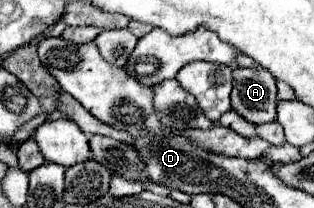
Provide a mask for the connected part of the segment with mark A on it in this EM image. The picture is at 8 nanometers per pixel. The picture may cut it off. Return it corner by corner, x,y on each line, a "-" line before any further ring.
236,68
232,108
252,124
276,120
276,78
266,68

